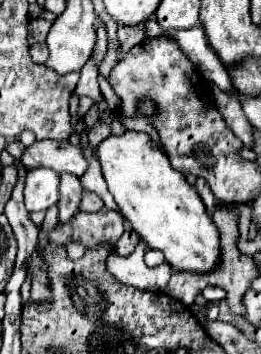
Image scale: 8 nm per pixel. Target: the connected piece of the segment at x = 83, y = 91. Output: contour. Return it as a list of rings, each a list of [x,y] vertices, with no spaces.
[[[86,62],[86,66],[82,68],[80,72],[80,80],[78,80],[78,86],[76,90],[72,92],[72,96],[80,98],[82,95],[90,97],[94,101],[94,105],[98,107],[100,102],[100,88],[98,88],[98,70],[92,62]]]

